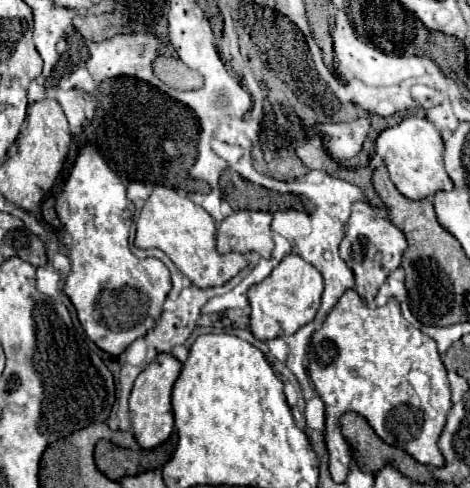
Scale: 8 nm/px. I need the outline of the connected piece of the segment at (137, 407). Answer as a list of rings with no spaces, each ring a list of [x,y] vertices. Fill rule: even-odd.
[[[160,353],[134,381],[134,389],[130,395],[130,421],[132,421],[134,439],[142,449],[154,449],[156,445],[164,443],[174,429],[170,393],[176,377],[180,375],[180,369],[182,363],[176,357],[172,357],[170,353]]]

